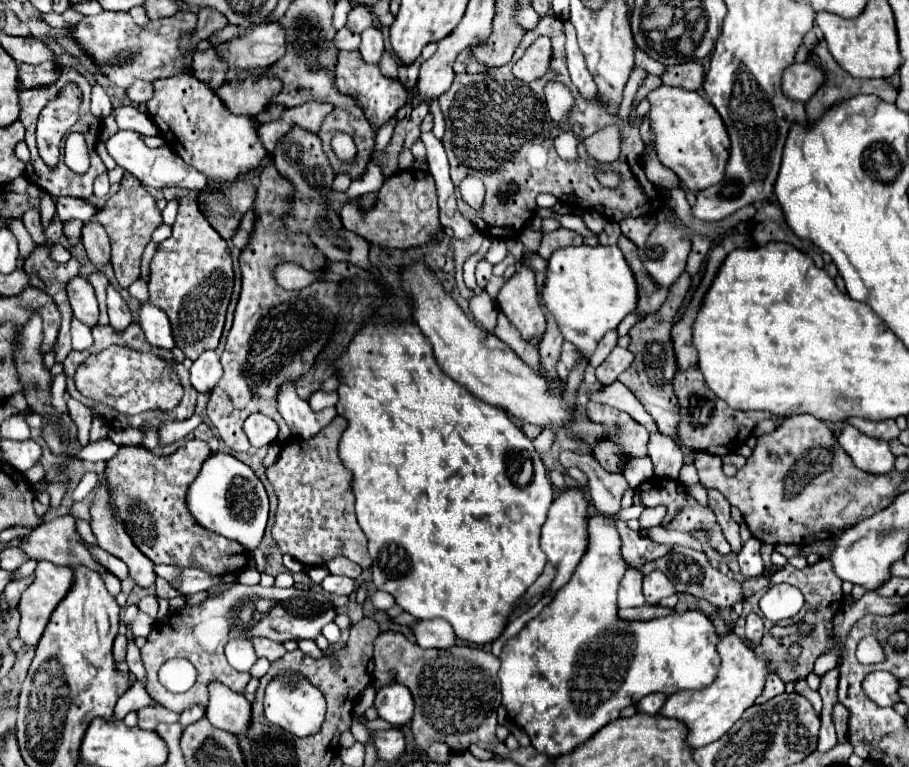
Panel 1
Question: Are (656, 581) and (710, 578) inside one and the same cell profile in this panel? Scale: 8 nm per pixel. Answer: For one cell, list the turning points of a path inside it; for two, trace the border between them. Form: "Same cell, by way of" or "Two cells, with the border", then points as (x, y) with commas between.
Two cells, with the border (653, 570), (662, 570), (670, 578), (670, 581), (676, 584), (676, 593)

